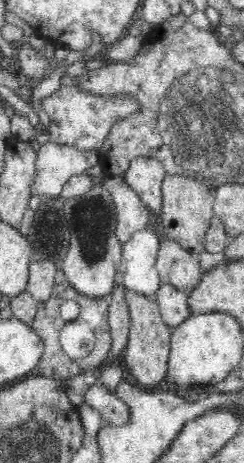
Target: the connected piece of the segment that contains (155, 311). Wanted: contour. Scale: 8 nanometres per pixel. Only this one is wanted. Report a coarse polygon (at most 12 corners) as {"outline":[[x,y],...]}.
{"outline":[[127,290],[124,360],[140,385],[167,377],[172,328],[159,305]]}

